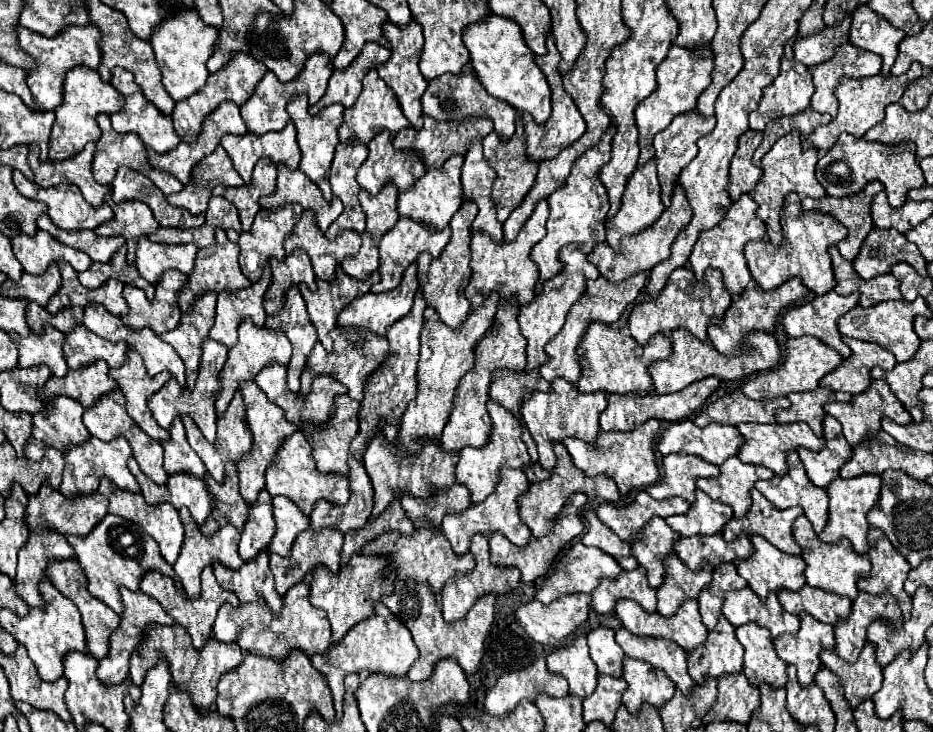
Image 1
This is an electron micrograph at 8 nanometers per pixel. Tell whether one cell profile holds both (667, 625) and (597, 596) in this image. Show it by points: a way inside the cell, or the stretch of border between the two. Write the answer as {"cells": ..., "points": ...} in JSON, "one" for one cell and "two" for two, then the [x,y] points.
{"cells":"two","points":[[613,615],[615,604],[617,603],[617,600],[619,598],[632,598],[634,601],[637,601],[646,611],[649,611],[650,613],[657,611]]}

